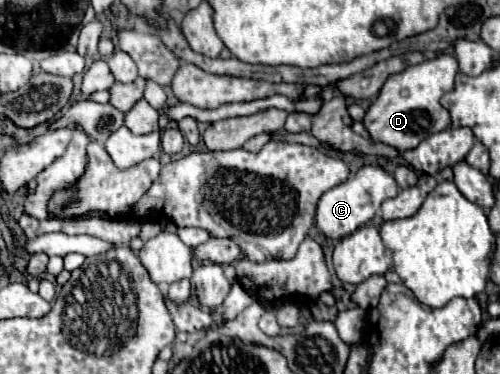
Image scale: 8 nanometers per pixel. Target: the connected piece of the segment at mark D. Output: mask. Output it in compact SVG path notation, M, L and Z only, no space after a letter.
M437 55L419 65L407 67L403 73L391 75L377 101L371 103L363 125L371 135L373 143L385 143L395 147L399 153L417 147L429 135L449 127L449 111L441 107L439 99L445 91L453 89L453 79L457 73L457 59L453 55Z

